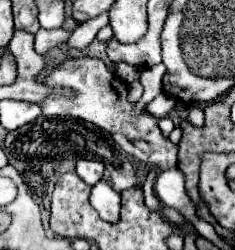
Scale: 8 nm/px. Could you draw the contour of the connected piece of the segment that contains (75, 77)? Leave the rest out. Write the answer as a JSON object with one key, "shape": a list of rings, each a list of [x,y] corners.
{"shape":[[[66,57],[64,61],[56,63],[52,69],[48,69],[42,85],[46,87],[62,87],[70,89],[74,95],[62,95],[52,93],[48,95],[40,107],[44,117],[72,117],[88,121],[96,127],[104,127],[114,139],[116,146],[124,149],[126,153],[134,155],[136,159],[154,165],[158,169],[166,169],[166,163],[176,163],[178,147],[170,143],[158,129],[156,117],[142,111],[140,117],[134,115],[134,105],[128,103],[126,93],[128,87],[124,81],[120,81],[98,57]]]}

